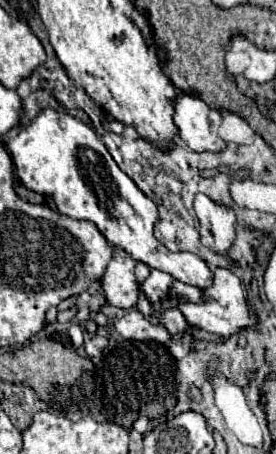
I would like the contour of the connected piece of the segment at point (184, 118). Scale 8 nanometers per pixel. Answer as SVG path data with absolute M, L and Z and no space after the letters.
M178 93L174 103L174 123L178 127L178 137L192 151L220 151L226 145L218 137L218 127L222 123L220 113L208 107L200 97Z

